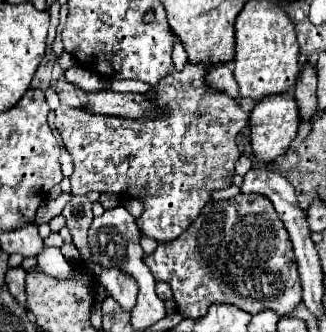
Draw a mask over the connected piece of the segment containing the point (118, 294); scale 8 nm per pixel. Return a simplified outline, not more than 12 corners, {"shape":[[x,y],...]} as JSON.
{"shape":[[117,267],[101,269],[99,283],[125,309],[137,299],[137,281]]}

